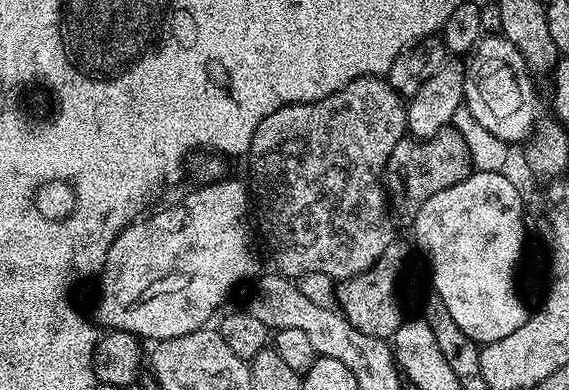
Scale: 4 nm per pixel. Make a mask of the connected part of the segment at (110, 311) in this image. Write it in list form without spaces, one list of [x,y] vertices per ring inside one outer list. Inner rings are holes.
[[[224,178],[222,181],[211,181],[206,185],[199,185],[196,191],[191,191],[180,203],[175,203],[172,207],[167,207],[164,211],[159,211],[156,215],[148,214],[138,221],[131,223],[120,235],[115,238],[109,253],[105,257],[105,265],[98,276],[99,283],[99,304],[95,307],[94,318],[98,320],[104,328],[116,331],[127,331],[130,335],[138,337],[140,340],[158,341],[161,339],[172,339],[181,337],[185,333],[206,328],[211,318],[216,318],[215,310],[234,293],[235,287],[239,287],[251,275],[251,270],[255,267],[255,255],[251,252],[251,235],[247,232],[247,215],[249,219],[249,187],[246,182],[239,179]]]

